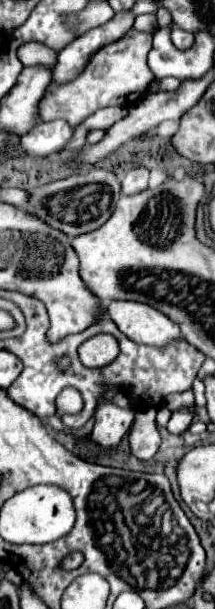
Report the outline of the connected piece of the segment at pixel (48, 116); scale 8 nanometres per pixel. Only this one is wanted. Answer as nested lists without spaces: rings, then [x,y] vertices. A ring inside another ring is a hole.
[[[131,28],[127,36],[123,36],[121,40],[113,44],[107,44],[103,50],[99,50],[91,58],[91,62],[87,64],[87,68],[81,72],[77,80],[63,84],[63,86],[51,86],[47,90],[45,98],[39,104],[41,120],[47,122],[47,120],[63,118],[71,126],[77,126],[79,122],[83,122],[87,116],[91,116],[99,108],[105,108],[105,106],[127,108],[135,104],[147,92],[153,80],[153,72],[147,66],[147,54],[151,50],[151,42],[153,42],[153,34]]]

